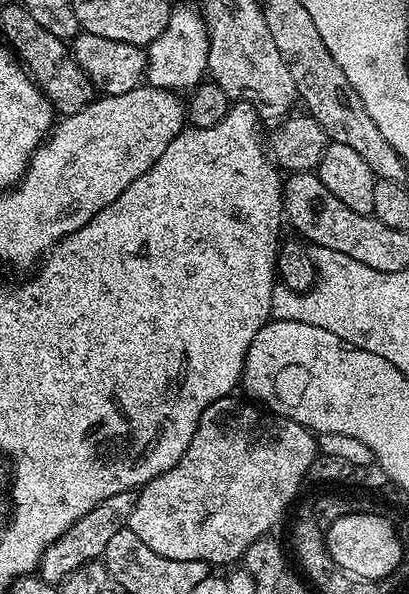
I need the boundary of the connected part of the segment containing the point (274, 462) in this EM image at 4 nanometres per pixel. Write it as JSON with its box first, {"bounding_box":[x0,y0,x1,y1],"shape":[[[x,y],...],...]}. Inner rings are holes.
{"bounding_box":[127,395,318,567],"shape":[[[229,395],[210,403],[210,407],[206,407],[206,411],[202,411],[202,419],[194,431],[194,439],[190,439],[190,447],[186,447],[182,459],[178,459],[178,463],[174,467],[170,467],[170,471],[150,479],[136,493],[136,503],[134,511],[130,511],[127,529],[134,531],[134,535],[138,535],[138,539],[142,539],[142,543],[146,543],[146,547],[150,547],[150,551],[158,551],[158,555],[175,561],[204,561],[209,567],[228,565],[231,561],[239,562],[243,558],[244,552],[255,540],[269,536],[273,532],[272,528],[284,517],[284,508],[299,495],[300,484],[306,481],[311,471],[311,464],[314,463],[318,454],[317,438],[312,430],[294,423],[294,419],[283,417],[281,413],[273,413],[251,400],[243,400],[239,401],[236,395]]]}

